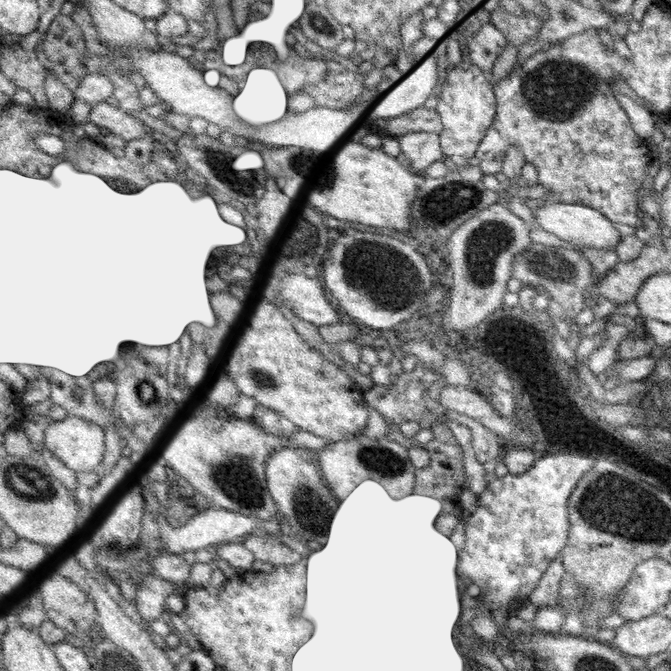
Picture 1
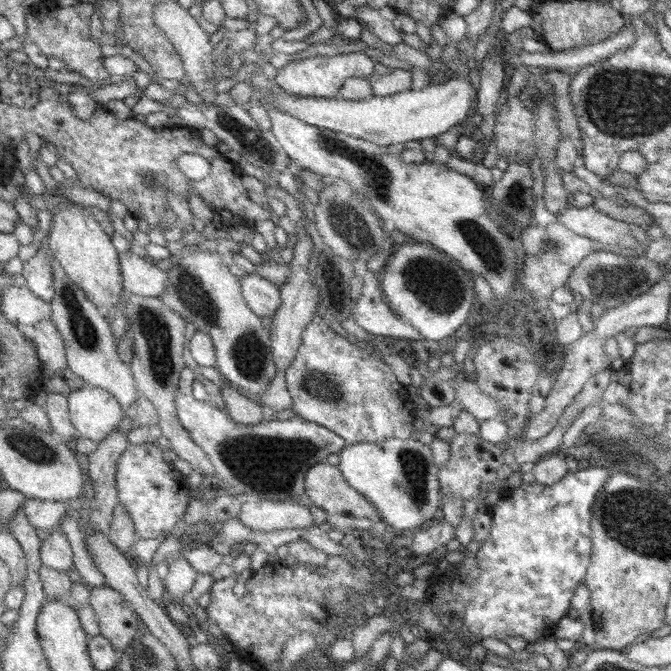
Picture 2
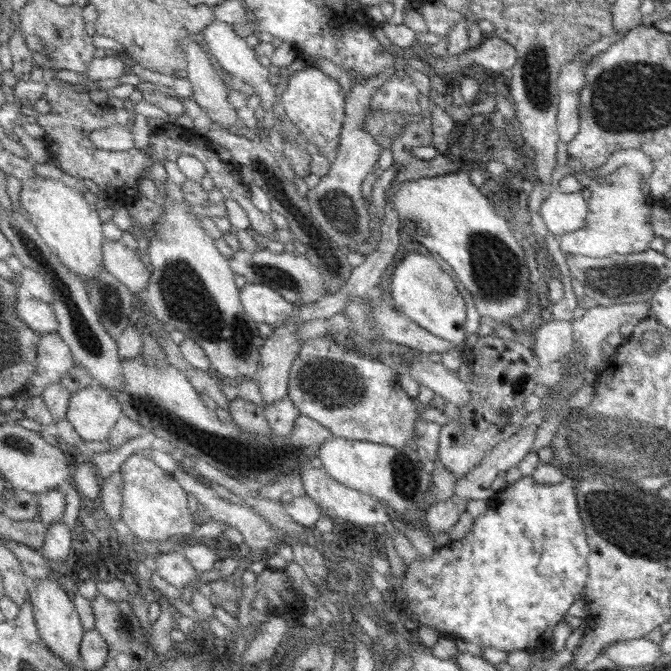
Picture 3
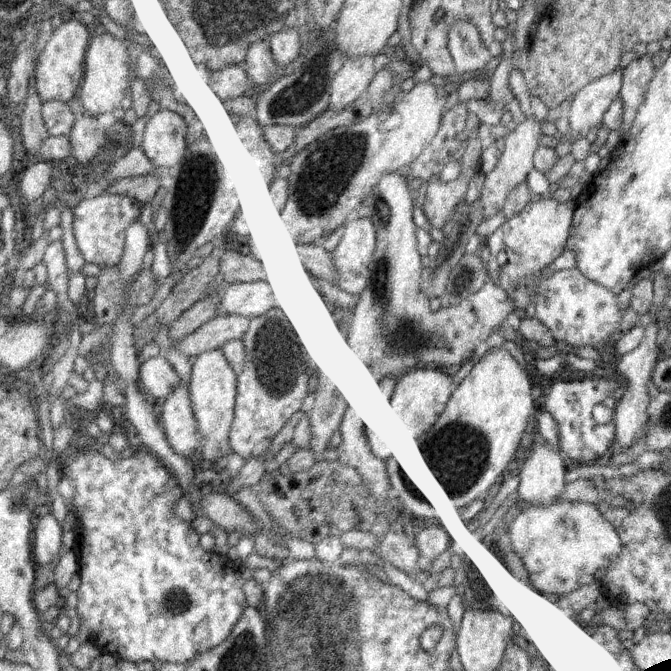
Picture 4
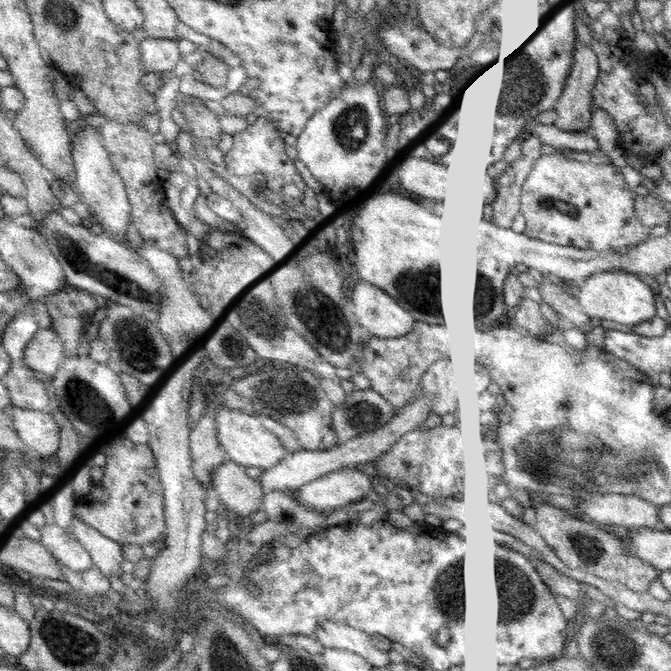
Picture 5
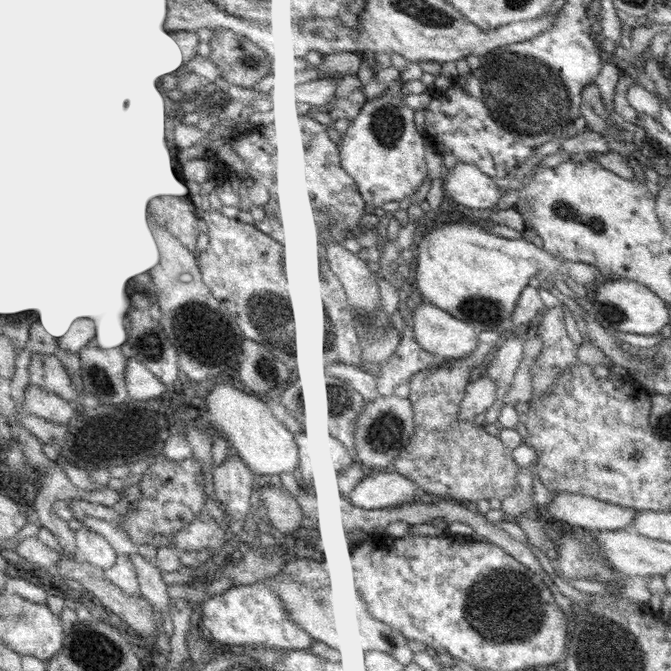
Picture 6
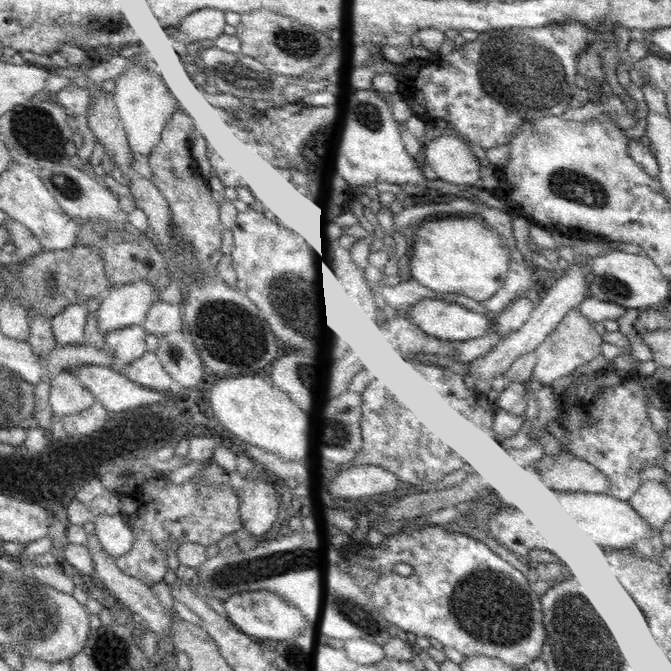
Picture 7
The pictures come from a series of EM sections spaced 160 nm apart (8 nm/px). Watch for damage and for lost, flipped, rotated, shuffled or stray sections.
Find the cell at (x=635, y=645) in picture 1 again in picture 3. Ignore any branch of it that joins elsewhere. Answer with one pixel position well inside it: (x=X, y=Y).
(x=637, y=653)

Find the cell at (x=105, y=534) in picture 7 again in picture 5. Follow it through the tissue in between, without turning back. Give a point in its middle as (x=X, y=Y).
(x=63, y=544)

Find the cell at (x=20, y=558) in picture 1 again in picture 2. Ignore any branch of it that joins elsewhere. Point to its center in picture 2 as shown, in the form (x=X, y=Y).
(x=46, y=515)

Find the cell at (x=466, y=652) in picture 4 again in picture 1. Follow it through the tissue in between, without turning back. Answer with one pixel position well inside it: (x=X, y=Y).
(x=669, y=299)

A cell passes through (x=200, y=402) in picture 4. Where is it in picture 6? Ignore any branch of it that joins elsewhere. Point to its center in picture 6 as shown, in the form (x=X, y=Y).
(x=248, y=425)

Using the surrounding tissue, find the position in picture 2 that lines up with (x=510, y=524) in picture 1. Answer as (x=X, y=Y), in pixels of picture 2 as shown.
(x=543, y=534)

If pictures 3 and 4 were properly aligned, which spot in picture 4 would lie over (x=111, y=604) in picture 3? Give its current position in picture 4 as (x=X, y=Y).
(x=0, y=224)

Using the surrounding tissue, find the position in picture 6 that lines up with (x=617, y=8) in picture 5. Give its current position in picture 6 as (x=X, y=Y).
(x=642, y=27)

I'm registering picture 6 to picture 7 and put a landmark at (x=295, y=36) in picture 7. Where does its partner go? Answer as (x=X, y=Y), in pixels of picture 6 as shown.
(x=253, y=52)

